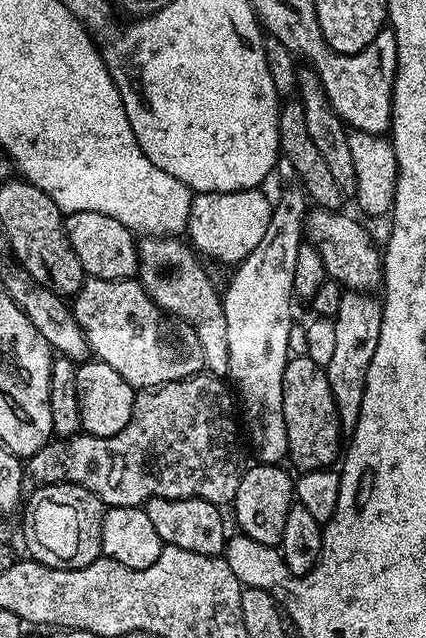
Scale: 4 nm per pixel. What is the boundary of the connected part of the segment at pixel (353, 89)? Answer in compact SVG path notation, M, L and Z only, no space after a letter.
M392 28L381 29L361 53L349 54L352 61L348 65L340 65L346 56L341 53L332 57L332 61L324 61L324 69L316 70L332 107L366 107L366 103L392 107L392 80L396 78L396 36Z

